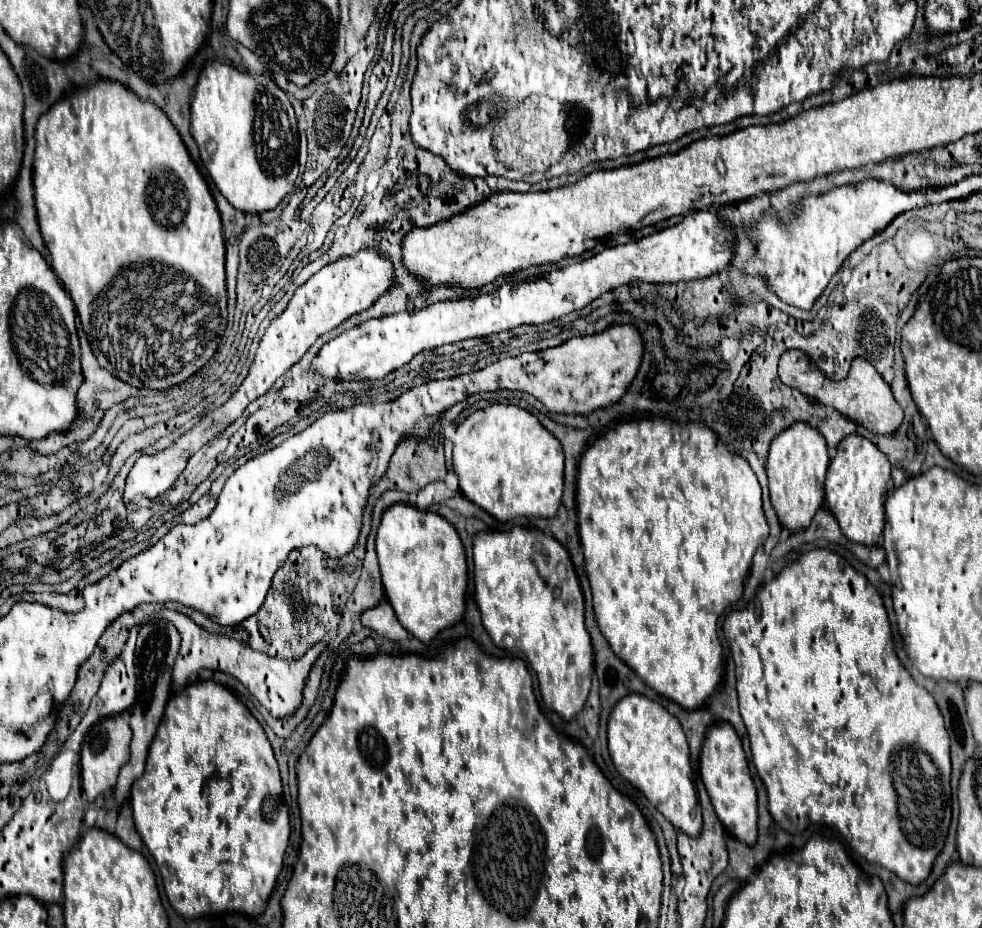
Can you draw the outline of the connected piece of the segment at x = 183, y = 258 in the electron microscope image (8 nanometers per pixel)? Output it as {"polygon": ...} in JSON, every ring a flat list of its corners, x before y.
{"polygon":[[98,80,74,94,60,98,36,126,36,152,34,152,34,202,38,210,40,232,46,248,52,254,52,268,62,280,64,288,74,300,80,324,90,340,92,352,102,368,106,368,116,378,136,386,162,390,186,382,194,376,218,350,226,322,228,322,228,296,226,296,226,248,224,248,224,228,216,202,212,200,210,188,198,174,178,130,170,126,170,120,152,102,142,102,132,90,126,90,122,82]]}

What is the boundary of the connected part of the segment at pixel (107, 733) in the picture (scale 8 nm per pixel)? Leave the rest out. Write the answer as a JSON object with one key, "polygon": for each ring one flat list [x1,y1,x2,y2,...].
{"polygon":[[122,714,102,718,86,732,82,742,82,752,80,752,80,776,82,776,82,790,86,792,90,802,94,802,96,796,116,786,118,772,128,762,130,736,132,736,130,726]]}

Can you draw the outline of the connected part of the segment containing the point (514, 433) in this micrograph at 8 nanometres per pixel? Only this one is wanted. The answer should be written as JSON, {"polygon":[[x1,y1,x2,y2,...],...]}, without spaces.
{"polygon":[[492,404,470,414,454,434,454,472,460,480,460,492,498,520,516,516,552,518,562,500,564,454,560,442,538,422,538,418,518,406]]}

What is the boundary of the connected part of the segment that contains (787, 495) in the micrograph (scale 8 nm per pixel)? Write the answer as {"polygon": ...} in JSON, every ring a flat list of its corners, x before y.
{"polygon":[[806,422,792,424,772,440,766,460,766,472,770,480,768,486,770,486,772,506,784,528,798,532,804,530,804,526,810,526,814,514,824,502,824,476,828,464,830,456,826,440,816,428,812,428]]}

